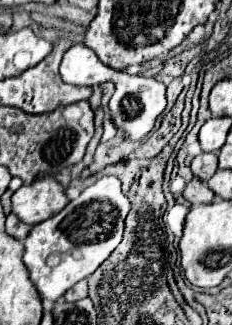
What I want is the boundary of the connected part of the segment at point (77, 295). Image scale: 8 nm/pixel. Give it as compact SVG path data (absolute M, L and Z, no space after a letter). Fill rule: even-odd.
M81 280L79 284L75 284L75 288L71 288L65 294L65 300L69 300L69 302L77 302L77 300L83 300L83 298L87 298L87 280Z

